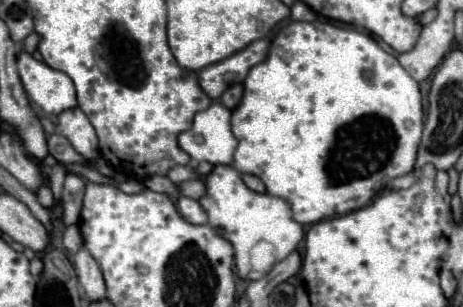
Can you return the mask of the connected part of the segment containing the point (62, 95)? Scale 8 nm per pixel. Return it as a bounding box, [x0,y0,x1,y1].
[18,51,78,115]

